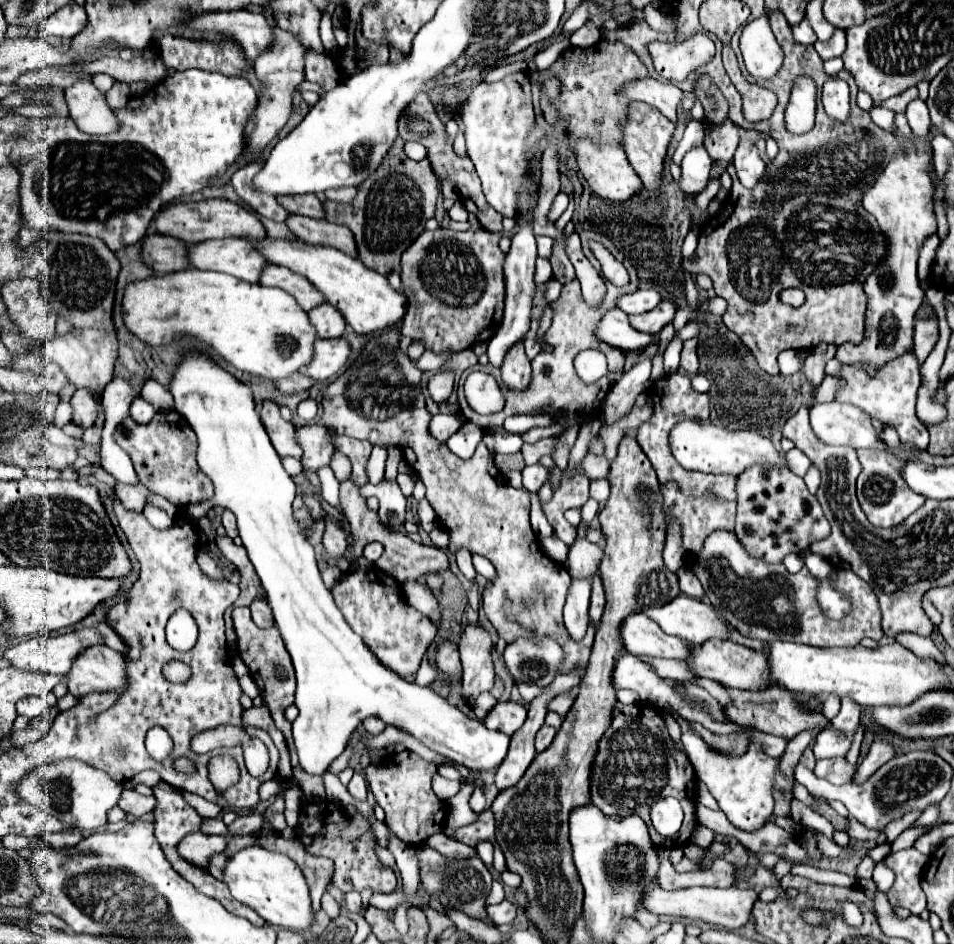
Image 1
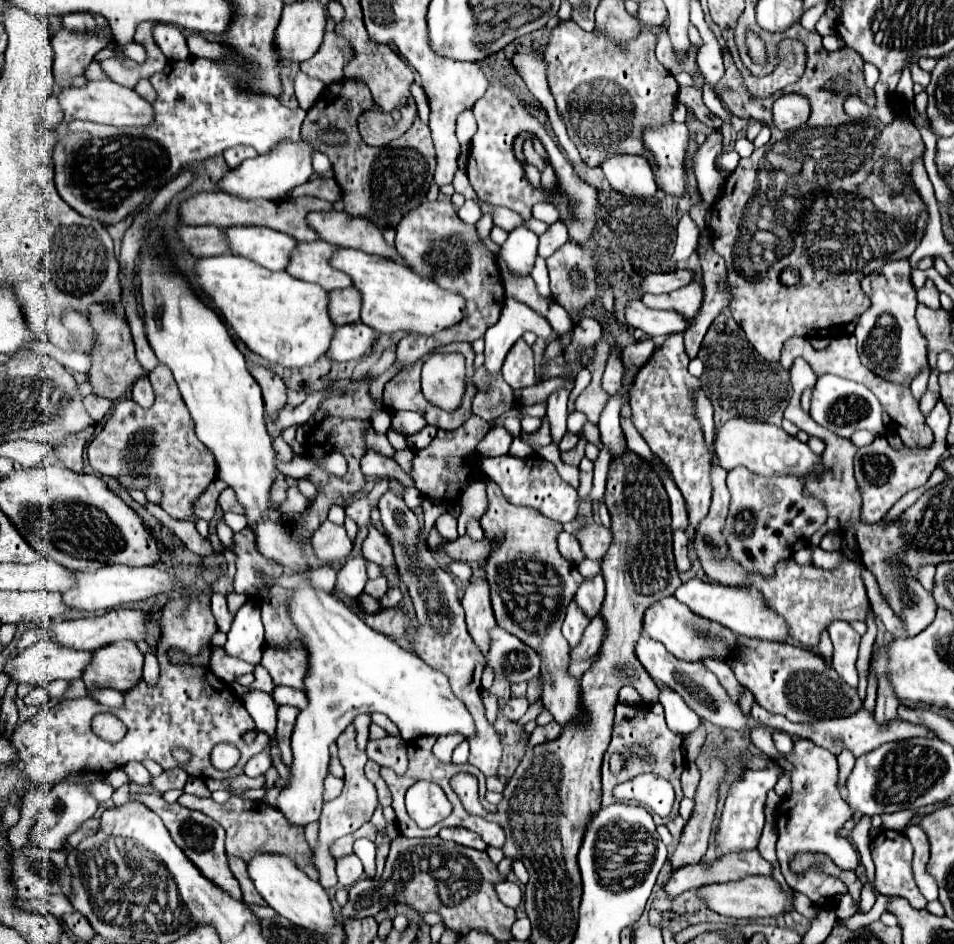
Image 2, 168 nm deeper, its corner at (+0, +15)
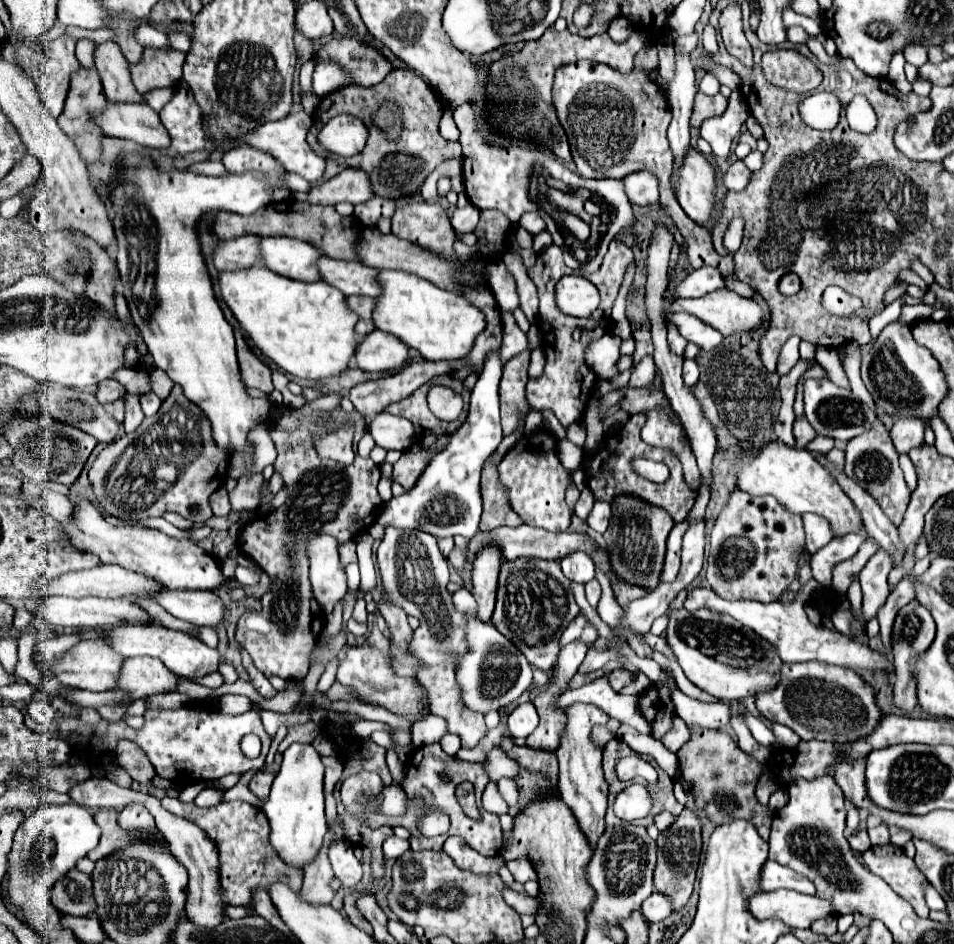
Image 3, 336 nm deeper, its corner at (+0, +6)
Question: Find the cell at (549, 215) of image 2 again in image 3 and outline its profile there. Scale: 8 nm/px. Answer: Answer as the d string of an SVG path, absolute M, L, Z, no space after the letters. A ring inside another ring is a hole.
M524 213L522 215L522 219L518 221L518 225L520 227L524 227L526 231L530 231L530 233L542 233L546 227L544 227L544 221L542 221L542 217L538 215L538 213Z

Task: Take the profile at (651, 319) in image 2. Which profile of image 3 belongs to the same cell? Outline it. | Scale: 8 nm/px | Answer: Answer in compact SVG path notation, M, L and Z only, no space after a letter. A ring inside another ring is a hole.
M670 313L668 319L680 329L680 335L686 341L696 343L702 351L712 351L724 341L722 333L718 333L716 329L712 329L710 325L698 321L698 317L692 317L688 313Z

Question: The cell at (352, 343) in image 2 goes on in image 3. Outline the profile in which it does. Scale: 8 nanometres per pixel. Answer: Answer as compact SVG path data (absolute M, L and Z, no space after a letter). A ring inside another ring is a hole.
M376 329L368 333L364 341L358 345L356 365L364 371L402 369L410 359L408 351L410 347L398 341L398 337Z

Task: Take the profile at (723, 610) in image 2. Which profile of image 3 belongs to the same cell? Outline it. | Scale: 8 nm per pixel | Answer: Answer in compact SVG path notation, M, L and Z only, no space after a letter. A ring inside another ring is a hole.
M810 579L798 593L796 599L790 601L790 605L782 605L782 601L774 601L770 605L762 605L758 601L726 601L712 593L712 589L694 589L688 593L688 599L684 603L684 609L696 611L698 607L710 607L716 613L728 613L734 619L738 619L742 625L750 627L756 631L760 637L770 641L772 645L778 647L780 659L786 663L806 663L806 661L822 661L828 665L840 665L840 667L852 667L852 669L862 669L862 671L890 671L894 673L894 667L890 667L888 659L884 653L870 649L864 643L858 643L852 637L846 637L834 629L828 629L824 625L814 625L806 613L804 613L804 601L810 601L814 593L818 593L822 585L818 581Z

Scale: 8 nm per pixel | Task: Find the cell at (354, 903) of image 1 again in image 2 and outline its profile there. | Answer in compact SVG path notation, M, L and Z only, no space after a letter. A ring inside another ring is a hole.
M356 854L352 856L346 856L342 858L338 864L336 864L336 872L338 872L338 882L344 886L344 888L350 888L354 886L360 878L362 878L362 862Z

